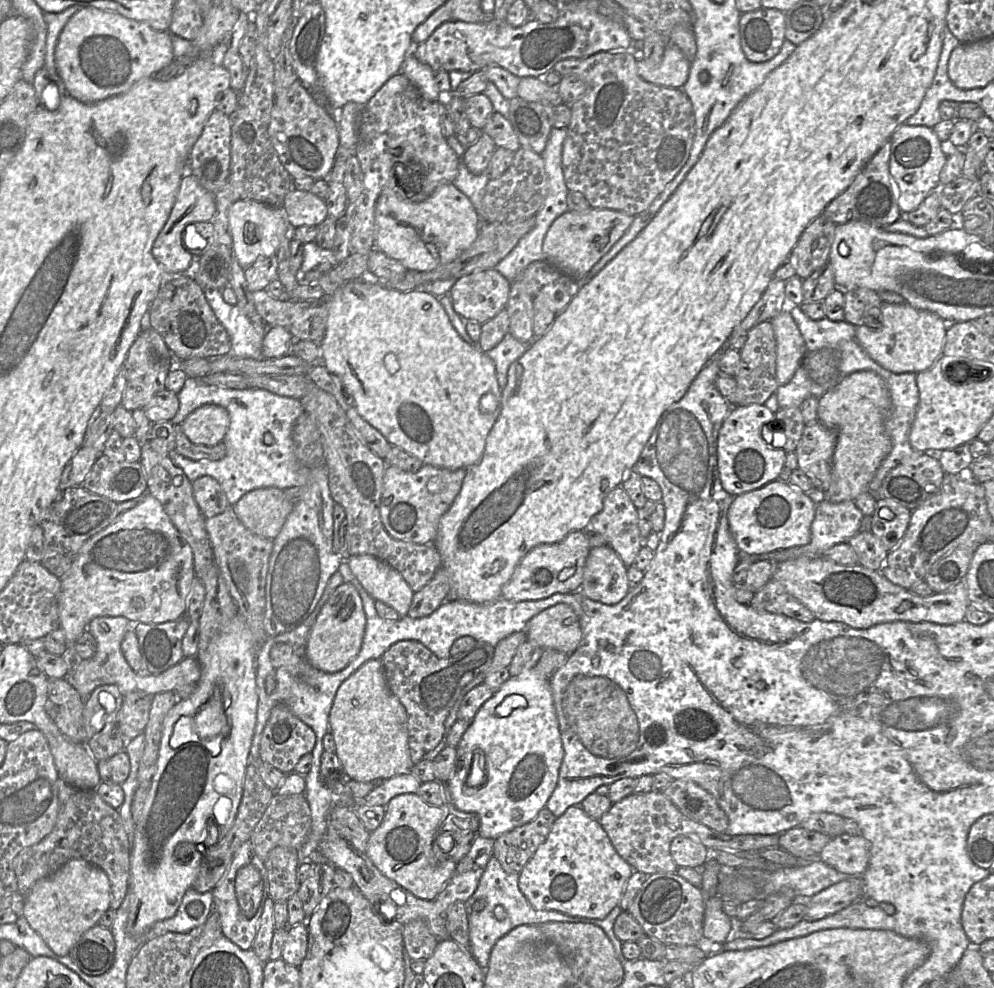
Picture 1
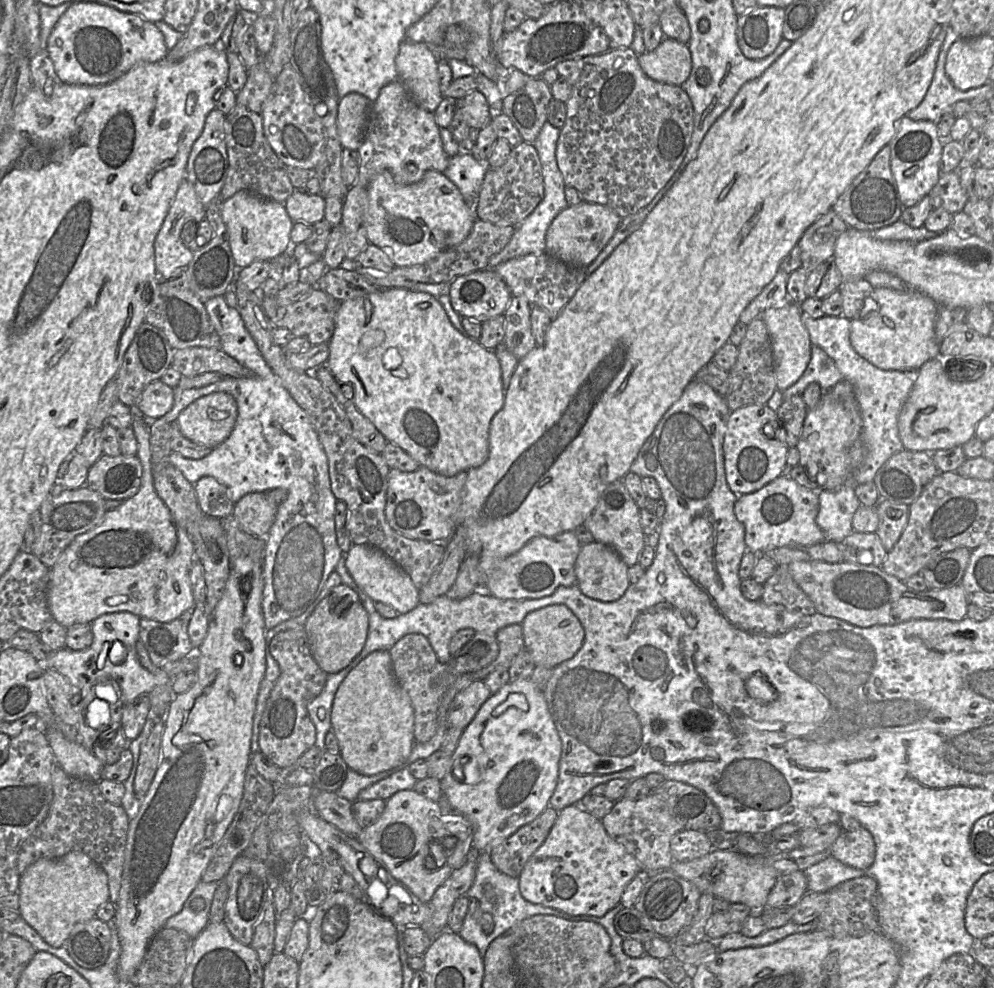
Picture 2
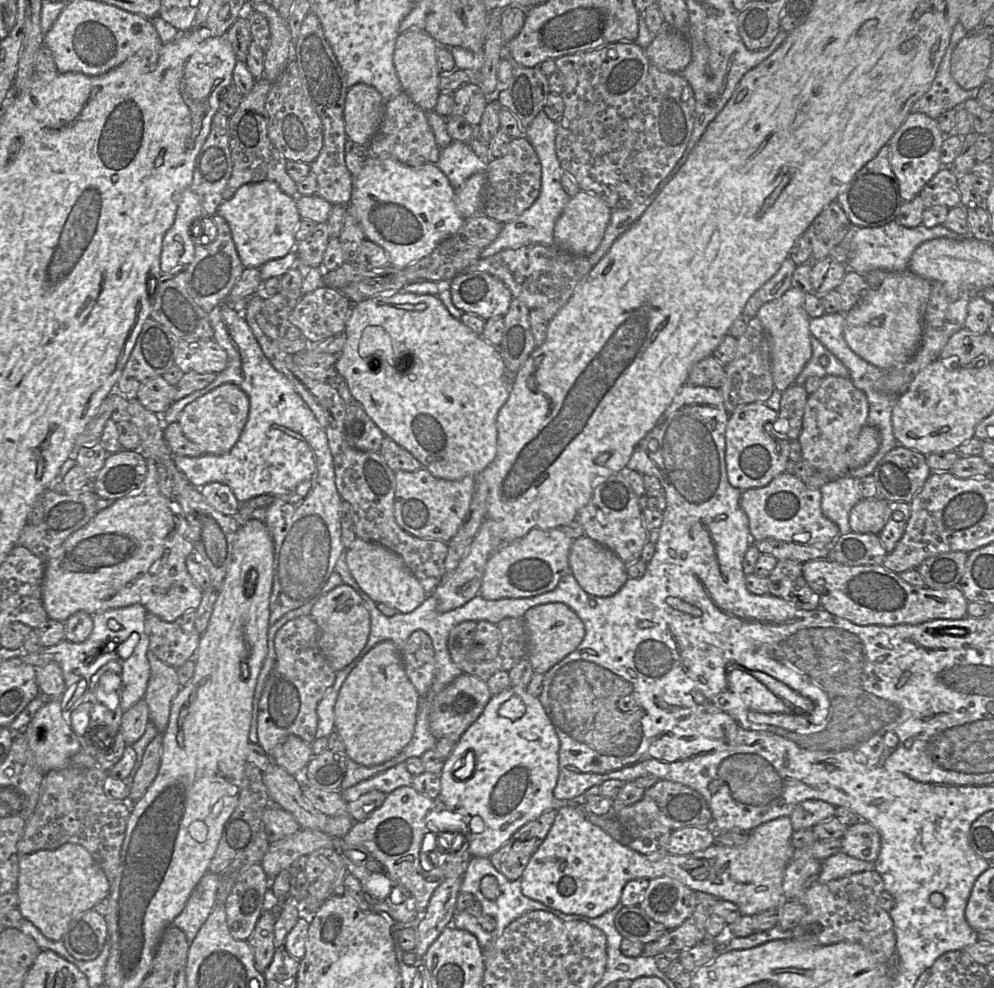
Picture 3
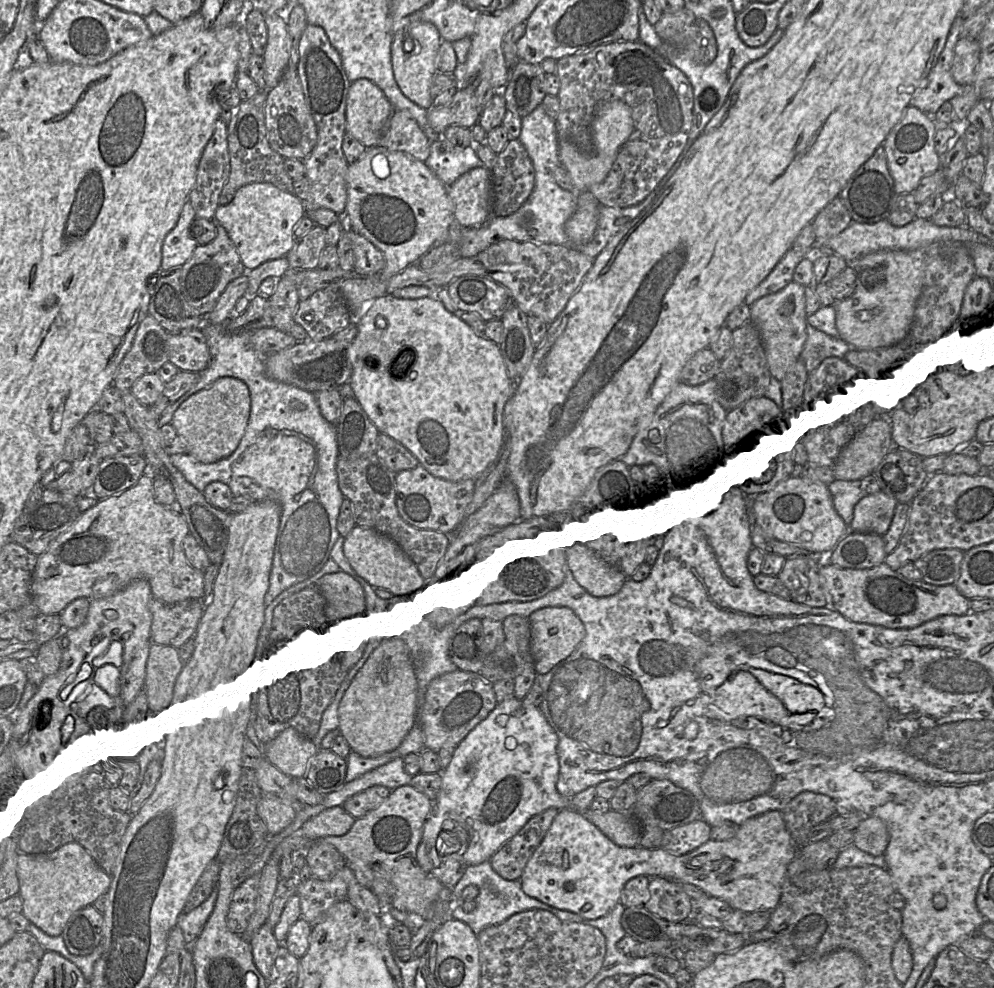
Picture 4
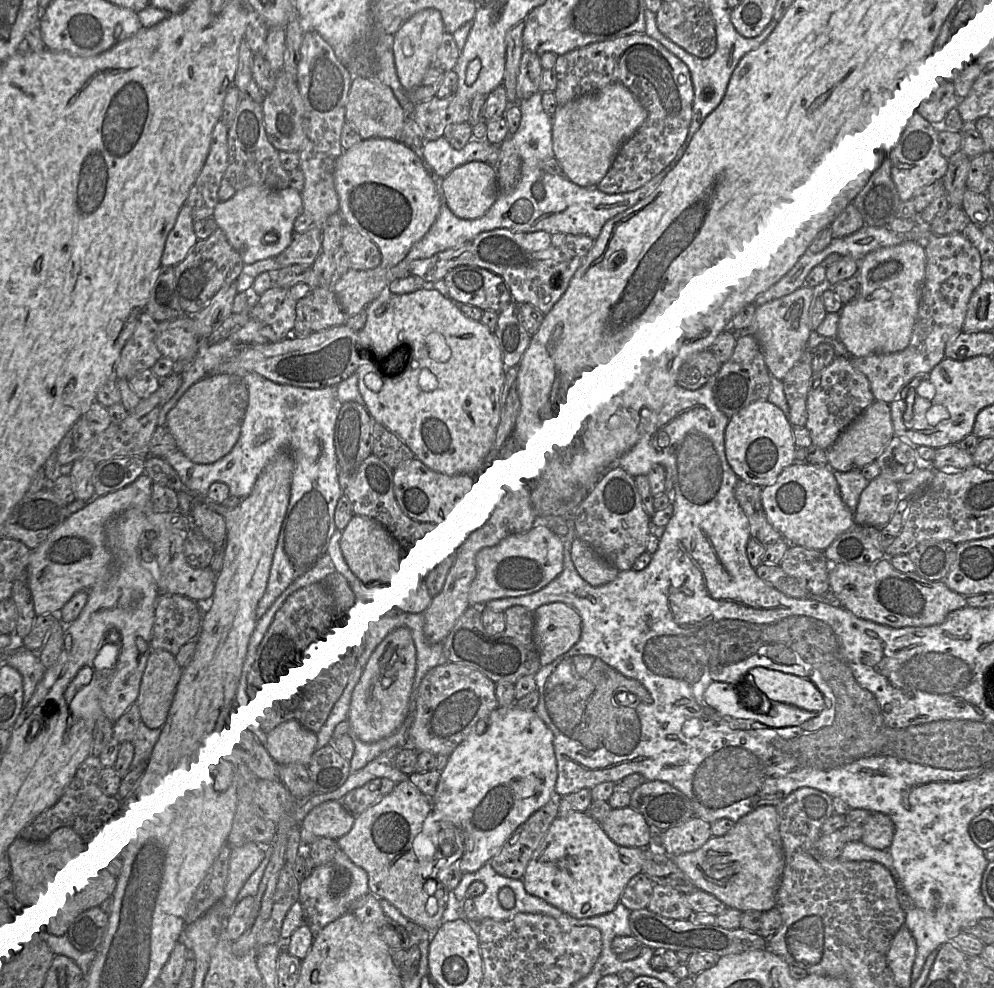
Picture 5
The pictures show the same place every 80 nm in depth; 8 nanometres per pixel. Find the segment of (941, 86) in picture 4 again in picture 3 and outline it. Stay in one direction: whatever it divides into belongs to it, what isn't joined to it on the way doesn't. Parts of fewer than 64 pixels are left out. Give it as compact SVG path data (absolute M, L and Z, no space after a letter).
M961 22L953 28L949 44L939 64L930 88L912 106L909 113L923 113L937 119L943 112L976 98L978 88L964 90L951 75L951 58L957 43L968 35Z

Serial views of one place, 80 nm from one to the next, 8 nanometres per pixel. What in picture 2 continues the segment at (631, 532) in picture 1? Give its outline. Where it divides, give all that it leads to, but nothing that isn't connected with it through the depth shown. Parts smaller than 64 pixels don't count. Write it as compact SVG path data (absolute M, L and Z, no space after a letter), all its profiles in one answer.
M622 479L608 484L601 492L598 503L583 525L591 532L595 541L613 548L628 565L638 563L646 544L646 535L640 521L640 508L630 495Z

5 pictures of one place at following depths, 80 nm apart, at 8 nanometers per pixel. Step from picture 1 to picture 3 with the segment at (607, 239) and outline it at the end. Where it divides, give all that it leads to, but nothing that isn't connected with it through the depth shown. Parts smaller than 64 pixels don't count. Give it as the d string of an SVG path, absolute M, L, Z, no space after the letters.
M580 190L571 197L554 226L555 245L575 255L588 256L600 245L611 218L611 209L595 195Z

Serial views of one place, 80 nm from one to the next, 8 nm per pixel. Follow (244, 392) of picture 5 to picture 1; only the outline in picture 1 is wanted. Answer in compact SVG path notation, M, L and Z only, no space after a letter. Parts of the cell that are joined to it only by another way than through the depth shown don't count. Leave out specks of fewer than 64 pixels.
M208 404L191 412L181 423L181 429L193 444L215 446L223 441L229 423L224 407Z

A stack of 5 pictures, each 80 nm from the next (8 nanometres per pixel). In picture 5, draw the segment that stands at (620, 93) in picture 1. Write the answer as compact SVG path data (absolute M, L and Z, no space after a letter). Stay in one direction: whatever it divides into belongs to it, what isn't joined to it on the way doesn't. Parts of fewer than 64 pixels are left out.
M627 35L588 44L557 56L554 66L557 104L594 94L607 85L624 85L647 111L647 118L620 148L611 168L598 184L606 194L636 191L660 174L685 143L692 121L694 86L687 65L653 38Z

